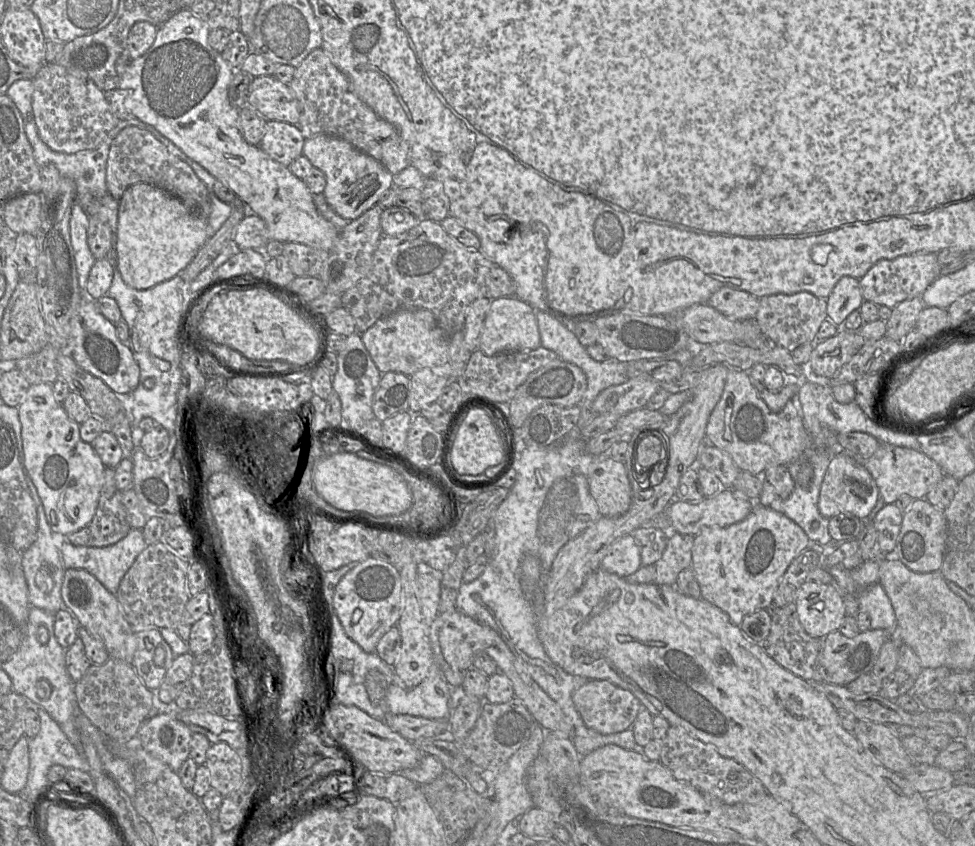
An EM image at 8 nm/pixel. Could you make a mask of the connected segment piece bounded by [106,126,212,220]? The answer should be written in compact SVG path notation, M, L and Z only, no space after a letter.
M126 127L115 138L108 153L106 182L109 194L118 201L128 187L146 183L177 196L197 216L207 220L210 214L212 192L186 162L173 155L165 145L143 128Z

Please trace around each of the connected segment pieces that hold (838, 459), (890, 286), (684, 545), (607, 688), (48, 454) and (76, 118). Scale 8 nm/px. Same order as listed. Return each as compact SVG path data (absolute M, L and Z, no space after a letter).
M835 450L827 467L819 494L818 510L826 518L849 513L871 522L870 515L880 498L879 489L867 471L856 459L842 450Z
M919 252L893 259L882 259L859 279L861 293L864 301L893 308L907 299L921 296L928 286L940 276L940 269L941 265L937 260L936 253Z
M673 532L661 558L654 564L656 572L653 583L674 586L678 574L691 568L693 544L693 535Z
M588 680L573 693L572 699L584 724L600 734L613 734L630 729L639 709L644 707L630 691L607 680Z
M40 383L31 384L29 387L26 397L23 402L18 406L18 415L21 423L21 458L24 470L27 476L32 480L36 487L37 493L41 499L42 505L44 507L47 522L54 533L60 533L62 535L68 535L70 533L76 532L86 526L94 517L100 491L104 483L104 471L106 466L101 461L99 455L94 450L93 446L89 443L84 442L80 436L80 425L69 418L62 404L57 402L53 395L52 384Z
M56 63L44 64L34 77L32 110L42 141L50 149L66 154L98 147L120 121L111 110L105 92L99 89L93 81L76 77Z

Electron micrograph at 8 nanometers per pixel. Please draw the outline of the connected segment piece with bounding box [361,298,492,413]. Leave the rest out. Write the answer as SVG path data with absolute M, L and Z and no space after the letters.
M488 298L475 300L468 308L465 323L460 331L444 330L435 315L429 310L401 309L378 320L372 327L361 334L367 351L382 373L397 372L410 377L408 411L411 413L421 413L424 408L437 402L442 390L447 384L463 378L463 372L471 354L479 347L491 301Z

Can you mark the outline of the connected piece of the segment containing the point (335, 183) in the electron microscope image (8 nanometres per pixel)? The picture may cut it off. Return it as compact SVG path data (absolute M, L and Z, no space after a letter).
M317 135L306 139L303 156L326 176L324 197L342 218L354 220L375 206L393 187L393 175L378 160L357 149L346 140L332 135Z

